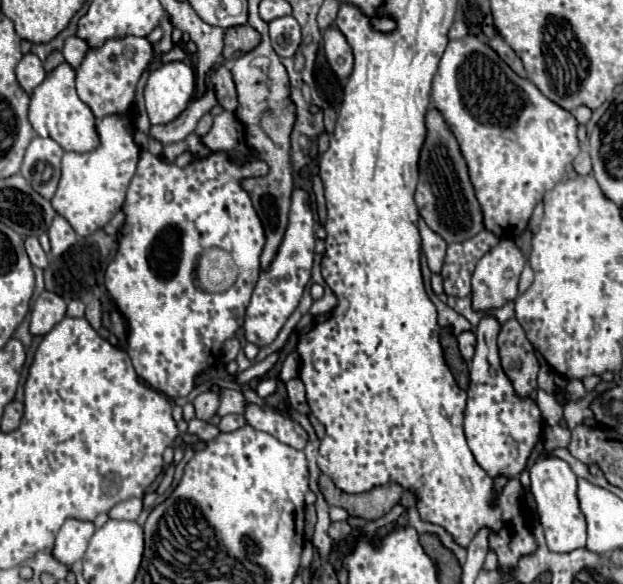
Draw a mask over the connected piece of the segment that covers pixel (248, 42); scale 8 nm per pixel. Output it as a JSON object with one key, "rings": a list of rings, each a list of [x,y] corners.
{"rings":[[[244,24],[244,26],[232,26],[224,30],[224,50],[222,56],[230,62],[236,60],[240,56],[244,56],[246,52],[250,52],[252,48],[256,48],[260,44],[260,34]]]}

